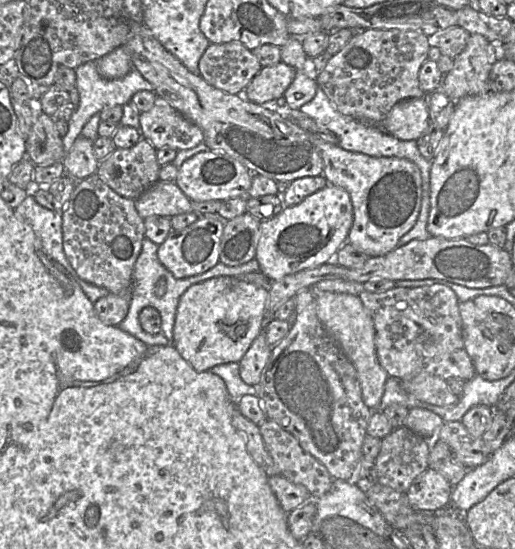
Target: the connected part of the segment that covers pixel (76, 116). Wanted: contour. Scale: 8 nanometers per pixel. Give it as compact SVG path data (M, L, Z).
M88 61L74 69L76 73L76 88L79 93L79 103L73 109L68 121L68 132L62 138L65 155L69 152L76 138L81 134L82 128L88 120L102 110L116 105L123 106L131 101L132 96L138 91L153 91L154 87L141 73L132 68L125 76L117 79L105 79L97 71L96 61Z

